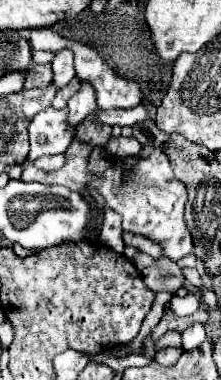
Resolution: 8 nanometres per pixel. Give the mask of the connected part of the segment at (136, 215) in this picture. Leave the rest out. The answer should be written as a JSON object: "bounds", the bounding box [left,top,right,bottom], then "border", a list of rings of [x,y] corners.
{"bounds":[23,138,193,260],"border":[[[77,138],[73,140],[73,144],[69,146],[69,150],[65,152],[67,162],[61,170],[45,174],[43,170],[35,168],[35,166],[25,166],[23,168],[23,182],[43,182],[43,184],[61,184],[67,186],[71,190],[83,192],[83,190],[97,190],[103,194],[105,198],[105,208],[111,208],[115,212],[121,214],[123,218],[123,230],[125,232],[133,232],[133,234],[143,234],[147,238],[157,240],[163,250],[165,256],[171,260],[181,260],[187,254],[193,254],[193,240],[191,234],[185,226],[185,218],[183,218],[183,208],[187,202],[187,190],[185,184],[181,184],[171,170],[169,158],[153,146],[145,146],[139,156],[131,156],[131,158],[123,158],[121,162],[113,164],[111,170],[105,172],[105,176],[97,178],[87,174],[87,160],[89,160],[91,148],[87,144],[81,144]]]}

